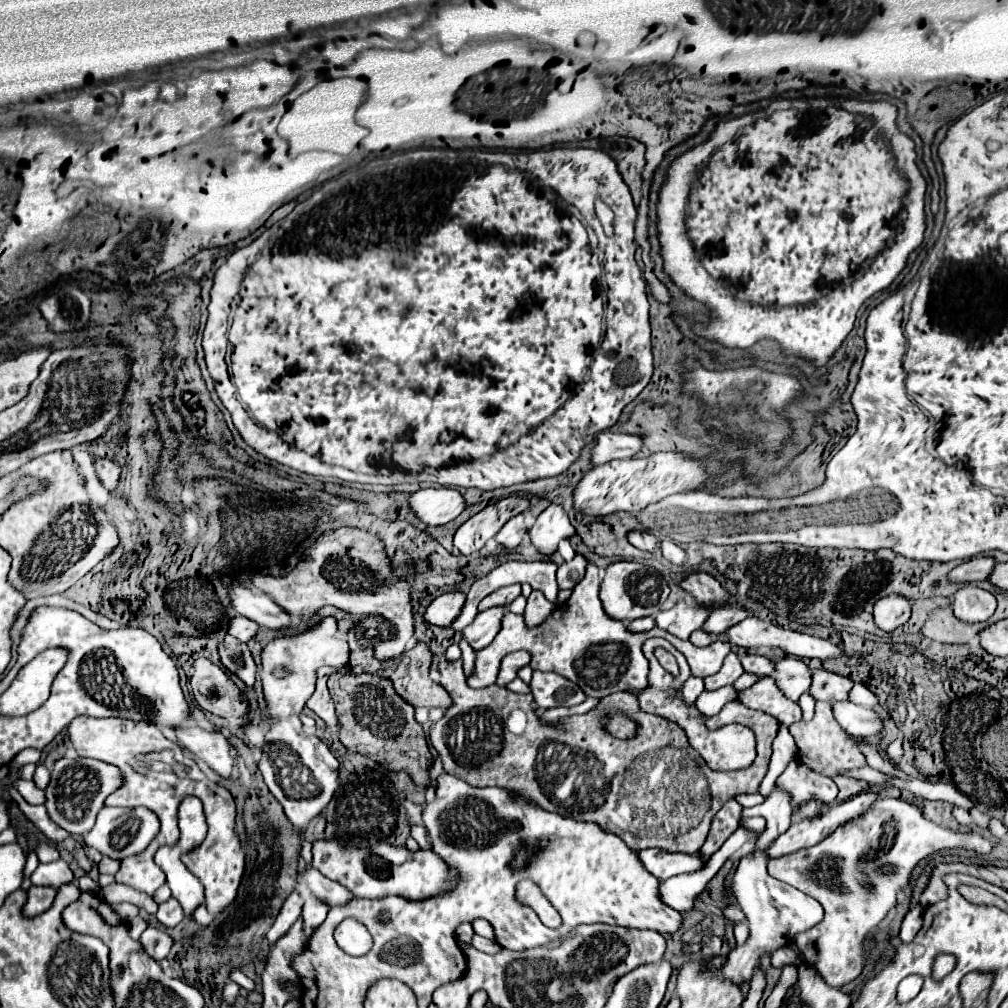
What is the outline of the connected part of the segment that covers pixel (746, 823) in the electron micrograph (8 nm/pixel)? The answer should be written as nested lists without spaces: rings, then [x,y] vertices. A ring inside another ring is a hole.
[[[764,817],[744,819],[744,821],[742,821],[742,827],[744,827],[744,829],[750,829],[750,831],[754,831],[754,833],[762,833],[764,827],[766,827],[766,819],[764,819]]]

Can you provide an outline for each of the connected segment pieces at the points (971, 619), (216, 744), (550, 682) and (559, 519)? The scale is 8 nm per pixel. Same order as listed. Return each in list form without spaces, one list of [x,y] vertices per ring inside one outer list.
[[[966,585],[956,591],[952,601],[954,617],[962,623],[984,623],[996,611],[996,599],[992,593],[976,587]]]
[[[200,727],[176,729],[178,741],[190,749],[198,759],[202,759],[210,769],[214,769],[224,779],[232,777],[234,759],[230,755],[230,743],[222,733],[208,733]]]
[[[534,671],[534,677],[530,681],[530,691],[534,695],[534,703],[538,709],[550,709],[550,707],[572,707],[586,699],[582,689],[568,681],[566,677],[558,673],[538,673]]]
[[[552,503],[538,515],[534,527],[530,529],[530,539],[538,549],[538,553],[550,557],[558,551],[558,543],[562,539],[570,539],[574,533],[576,529],[570,525],[564,509]]]

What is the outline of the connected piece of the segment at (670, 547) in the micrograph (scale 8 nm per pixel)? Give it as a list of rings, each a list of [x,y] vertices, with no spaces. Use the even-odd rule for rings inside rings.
[[[664,539],[660,543],[662,543],[662,555],[670,563],[674,563],[674,565],[684,565],[686,563],[686,553],[684,553],[682,547],[678,547],[674,541],[668,541],[668,539]]]

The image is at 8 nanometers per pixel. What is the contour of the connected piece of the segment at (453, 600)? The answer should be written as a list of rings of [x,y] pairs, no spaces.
[[[444,593],[428,605],[424,621],[430,625],[448,627],[450,621],[454,621],[454,615],[458,615],[458,609],[462,609],[464,601],[466,601],[464,593]]]

